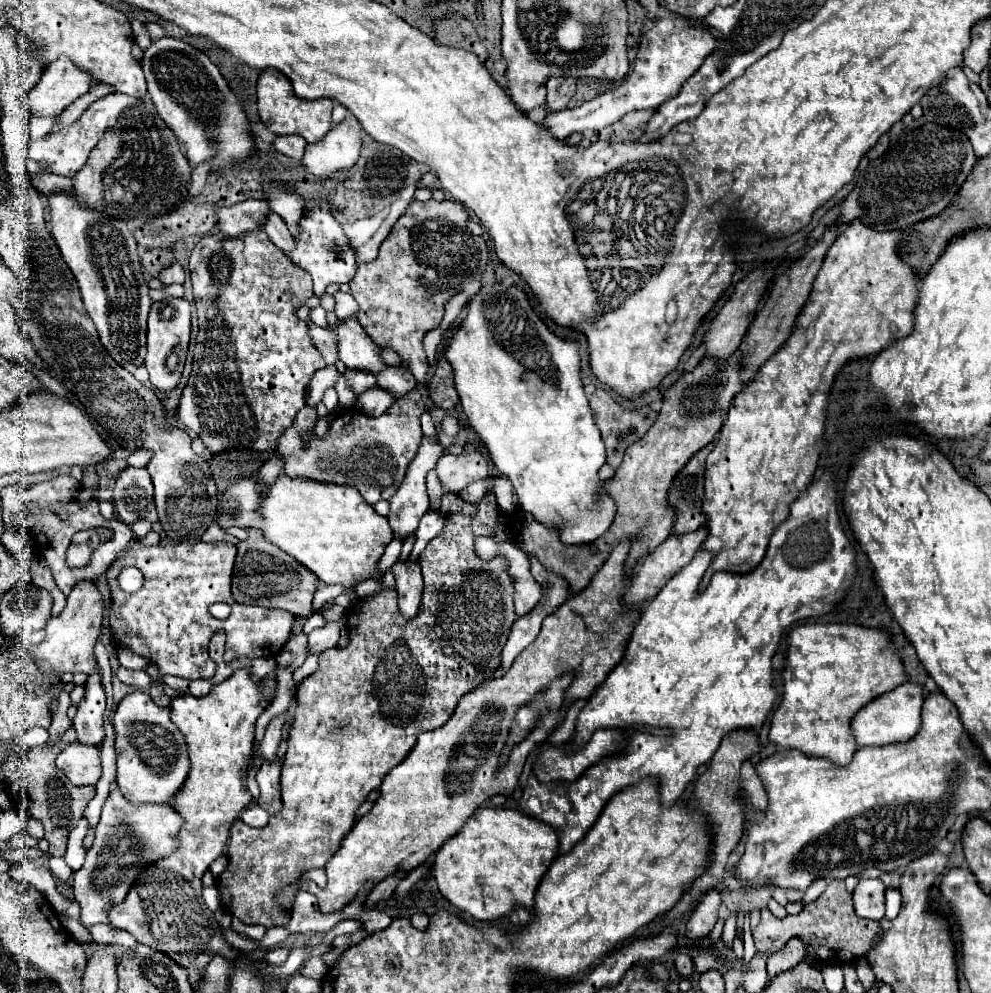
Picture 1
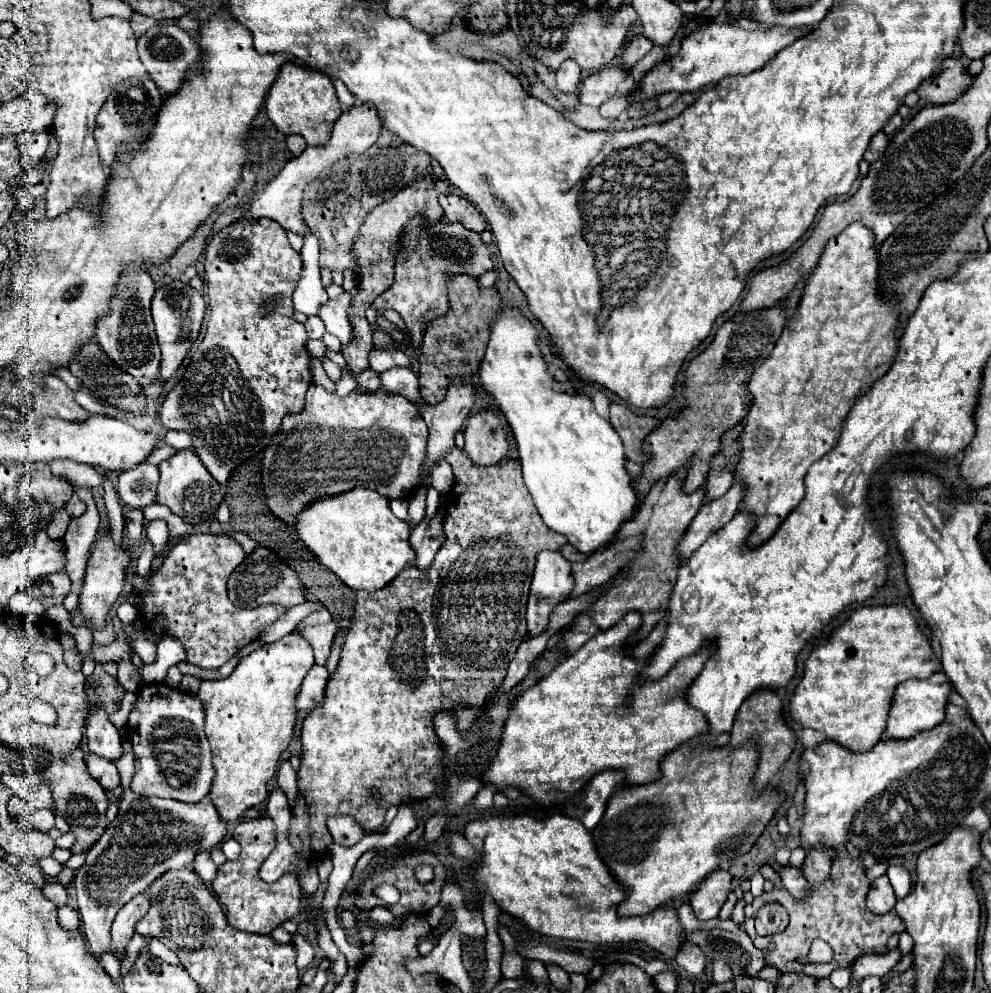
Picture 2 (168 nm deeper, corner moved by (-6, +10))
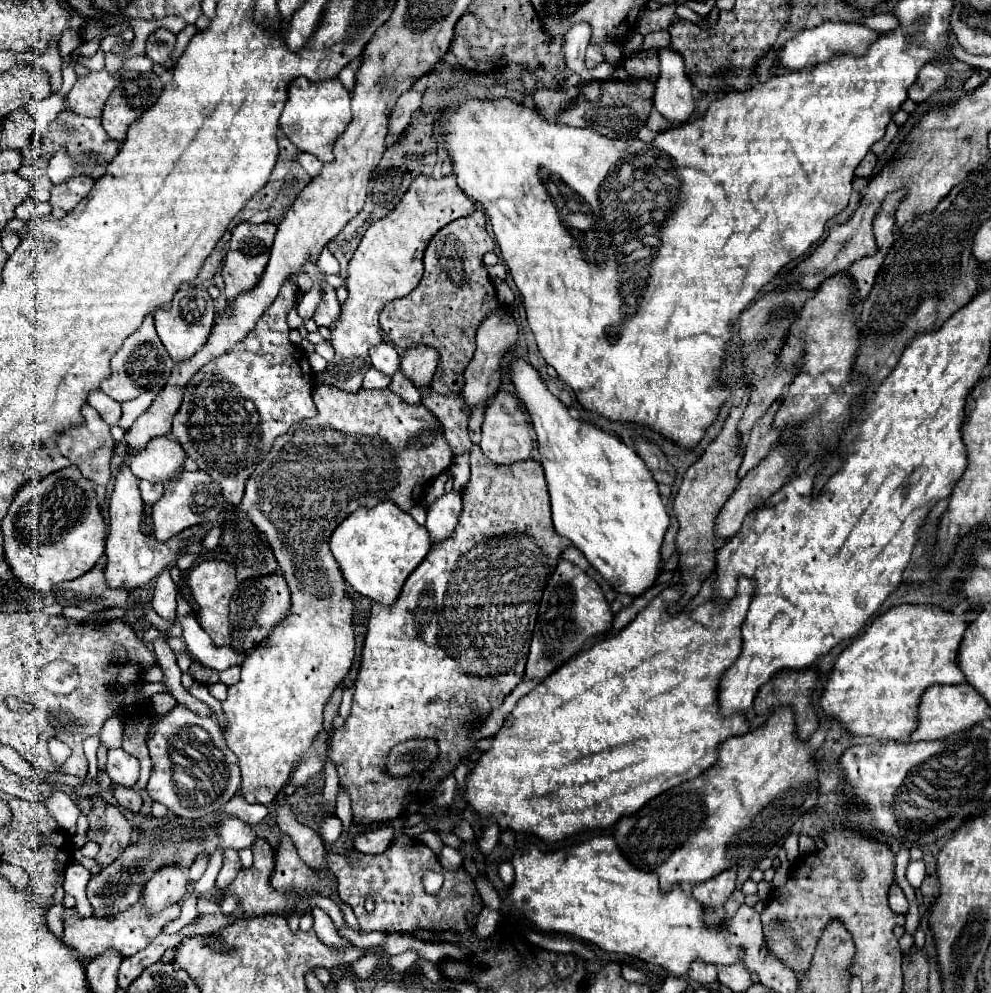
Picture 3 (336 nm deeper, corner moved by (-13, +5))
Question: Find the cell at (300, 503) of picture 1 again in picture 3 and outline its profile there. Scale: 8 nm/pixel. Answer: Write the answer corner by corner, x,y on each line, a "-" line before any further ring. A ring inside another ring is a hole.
383,501
373,509
357,509
355,513
351,513
331,535
331,551
333,557
337,559
343,577
347,579
347,583
361,595
379,601
383,605
393,605
401,593
401,587
405,583
405,579
417,569
417,565
425,559
427,551
431,549
431,537
427,533
427,529
423,525
419,525
409,513
401,511
395,503
391,501

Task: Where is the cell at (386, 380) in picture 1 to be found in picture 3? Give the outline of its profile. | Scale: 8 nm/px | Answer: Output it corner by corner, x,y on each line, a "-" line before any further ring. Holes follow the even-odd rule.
379,343
369,349
369,357
375,369
379,369
385,375
393,375
399,369
399,355
393,345
389,343

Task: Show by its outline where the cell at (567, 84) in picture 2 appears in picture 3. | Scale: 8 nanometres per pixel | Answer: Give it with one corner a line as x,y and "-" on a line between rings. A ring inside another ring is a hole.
575,23
567,35
565,35
565,45
563,53
567,59
567,69
573,73
585,73
585,51
591,39
591,27
587,23

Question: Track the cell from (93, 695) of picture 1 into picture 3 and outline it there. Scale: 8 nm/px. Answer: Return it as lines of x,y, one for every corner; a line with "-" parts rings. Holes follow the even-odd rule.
123,749
109,751
107,755
107,775
111,783
123,785
123,787
133,787
139,779
139,761
125,753

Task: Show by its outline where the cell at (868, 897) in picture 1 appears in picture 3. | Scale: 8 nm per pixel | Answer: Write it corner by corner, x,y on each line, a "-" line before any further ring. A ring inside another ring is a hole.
893,883
893,885
891,885
891,891
889,891
889,905
891,905
891,909
893,909
895,913
907,915
909,903
907,903
907,899
905,899
905,895
903,895
903,891
899,889
899,885
897,885
897,883

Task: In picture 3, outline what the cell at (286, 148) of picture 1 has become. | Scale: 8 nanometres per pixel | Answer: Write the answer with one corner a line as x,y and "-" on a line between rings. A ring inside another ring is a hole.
299,153
297,161
299,161
299,165
301,165
311,177
315,177
315,175
321,171
321,167
323,167
323,163
321,163
317,157
309,155
309,153

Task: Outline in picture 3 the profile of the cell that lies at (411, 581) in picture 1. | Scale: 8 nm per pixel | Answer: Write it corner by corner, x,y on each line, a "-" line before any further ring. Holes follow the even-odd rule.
449,491
449,493
443,493
427,511
427,531
431,533
431,539
433,543
437,541
443,541
447,539
459,517
463,513
463,503
461,503
461,493
457,491

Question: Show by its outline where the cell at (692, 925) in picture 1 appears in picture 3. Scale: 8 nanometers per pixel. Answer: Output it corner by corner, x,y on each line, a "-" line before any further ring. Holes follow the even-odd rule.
727,869
719,873
719,877
713,877
711,881
705,881
703,885
693,885
691,893
697,901
701,901
707,909
721,907
727,897
735,891
735,871

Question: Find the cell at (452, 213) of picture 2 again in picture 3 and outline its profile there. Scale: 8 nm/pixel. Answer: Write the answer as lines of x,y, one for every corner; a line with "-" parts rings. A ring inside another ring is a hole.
483,211
451,221
435,233
425,249
425,273
419,287
407,297
391,301
379,315
381,329
393,345
401,349
429,345
439,351
441,359
433,375
431,391
459,393
463,389
463,371
473,359
477,327
489,313
503,307
483,267
483,255
489,251
495,251
495,241
485,229

